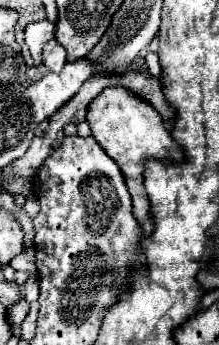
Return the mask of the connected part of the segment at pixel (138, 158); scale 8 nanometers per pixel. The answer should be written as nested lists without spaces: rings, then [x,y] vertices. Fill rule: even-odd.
[[[106,88],[98,98],[92,100],[88,118],[92,126],[92,136],[98,140],[98,144],[106,150],[110,158],[116,160],[120,166],[128,190],[132,194],[134,204],[134,218],[140,222],[144,234],[152,232],[152,218],[150,218],[150,200],[144,190],[144,160],[156,158],[162,162],[182,162],[184,152],[178,142],[170,136],[170,130],[164,122],[164,118],[144,100],[138,100],[138,96],[130,96],[126,88]]]

